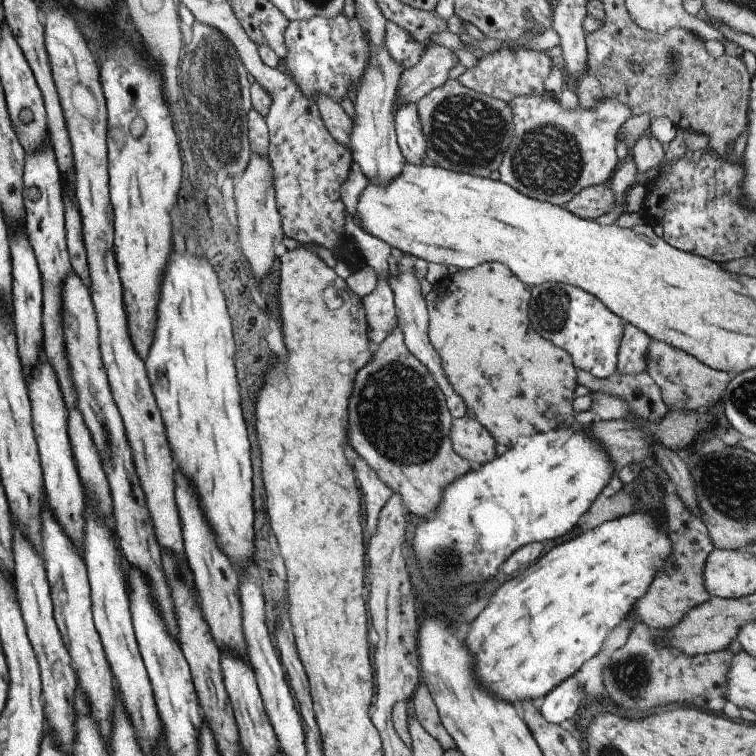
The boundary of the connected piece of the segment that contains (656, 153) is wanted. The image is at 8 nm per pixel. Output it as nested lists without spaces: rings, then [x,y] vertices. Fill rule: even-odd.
[[[648,129],[634,142],[629,158],[636,164],[638,172],[644,173],[653,168],[660,169],[660,164],[665,159],[665,150],[666,148],[654,138],[654,134]]]

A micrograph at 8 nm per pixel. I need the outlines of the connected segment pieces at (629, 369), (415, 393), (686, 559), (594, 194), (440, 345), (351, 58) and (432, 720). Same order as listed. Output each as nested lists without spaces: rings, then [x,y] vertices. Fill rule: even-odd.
[[[624,324],[620,348],[618,348],[618,374],[637,375],[646,370],[648,344],[652,339],[633,324]]]
[[[396,326],[378,350],[372,360],[358,372],[354,384],[354,398],[350,402],[350,444],[352,448],[368,462],[368,466],[378,474],[378,478],[398,492],[404,500],[409,513],[425,518],[432,515],[442,500],[442,492],[456,478],[468,474],[474,465],[453,451],[450,440],[453,416],[448,410],[446,396],[440,386],[434,382],[428,368],[406,348],[404,332]]]
[[[672,489],[664,494],[664,508],[666,508],[665,526],[668,528],[668,536],[672,540],[672,554],[666,560],[666,568],[656,574],[648,592],[638,600],[634,609],[638,610],[641,622],[650,628],[671,629],[678,626],[680,620],[690,610],[712,598],[706,592],[702,572],[704,572],[706,559],[715,546],[704,521],[698,516],[694,516]]]
[[[609,183],[585,188],[578,192],[565,207],[584,219],[596,219],[616,208],[616,198]]]
[[[486,262],[486,264],[476,265],[474,268],[459,269],[454,275],[449,274],[447,277],[444,277],[444,280],[436,282],[430,294],[427,294],[425,297],[430,320],[428,332],[430,344],[432,344],[434,350],[438,352],[438,356],[440,356],[446,380],[450,382],[452,388],[454,388],[454,392],[457,392],[458,396],[464,400],[467,410],[466,415],[477,420],[486,428],[498,444],[509,448],[514,447],[518,439],[522,436],[530,436],[530,434],[536,434],[536,432],[548,432],[548,430],[557,428],[560,423],[563,423],[574,412],[573,404],[575,399],[573,396],[574,390],[578,386],[578,382],[576,382],[578,372],[570,354],[564,348],[560,348],[556,344],[552,344],[550,340],[542,338],[540,333],[532,328],[532,324],[530,324],[528,318],[530,296],[532,296],[532,290],[526,284],[522,284],[504,264],[500,264],[500,262]]]
[[[338,14],[334,18],[324,18],[324,16],[316,16],[308,20],[291,20],[288,28],[284,31],[285,43],[288,49],[285,58],[282,60],[281,67],[286,71],[302,90],[302,94],[308,100],[316,100],[318,94],[326,94],[330,96],[334,102],[340,104],[344,98],[348,98],[348,87],[360,86],[360,78],[366,70],[368,64],[368,42],[366,42],[366,34],[363,34],[362,26],[358,22],[358,18],[354,16],[347,19],[344,15]]]
[[[422,681],[422,686],[418,686],[415,695],[412,696],[414,714],[418,718],[418,722],[422,724],[422,728],[426,729],[426,732],[430,733],[430,736],[434,736],[440,742],[440,746],[444,748],[444,751],[448,750],[448,748],[457,748],[454,738],[442,726],[437,706],[426,688],[427,686]]]

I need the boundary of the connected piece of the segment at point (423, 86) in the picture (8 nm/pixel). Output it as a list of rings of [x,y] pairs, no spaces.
[[[444,46],[427,48],[414,68],[403,70],[398,80],[394,110],[397,111],[400,104],[417,104],[432,89],[442,85],[449,78],[448,71],[458,63],[458,56],[452,54],[452,49]]]

